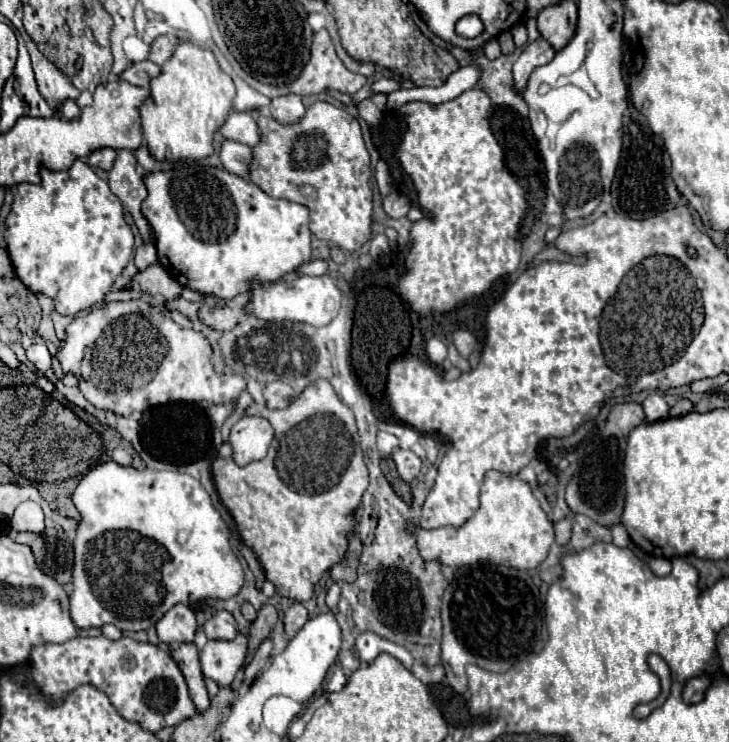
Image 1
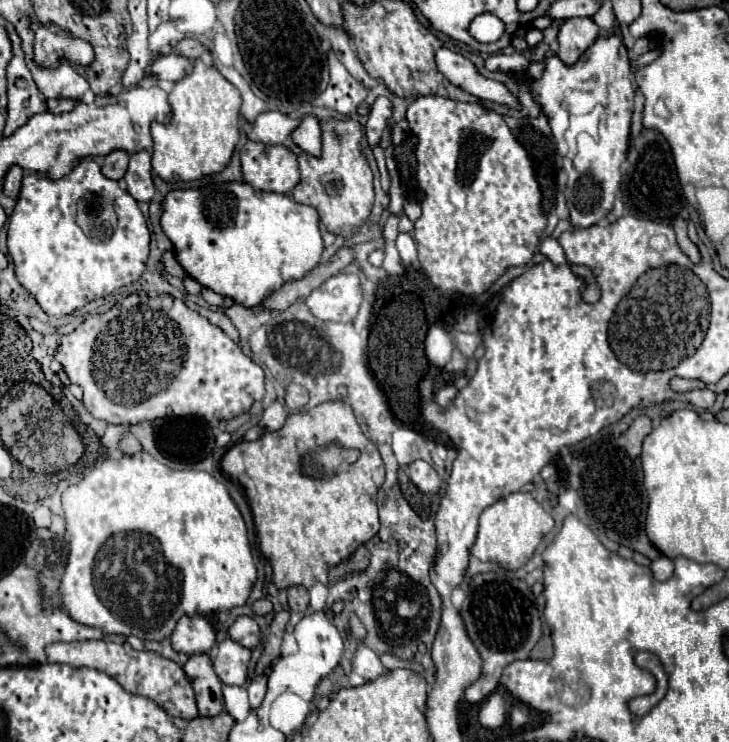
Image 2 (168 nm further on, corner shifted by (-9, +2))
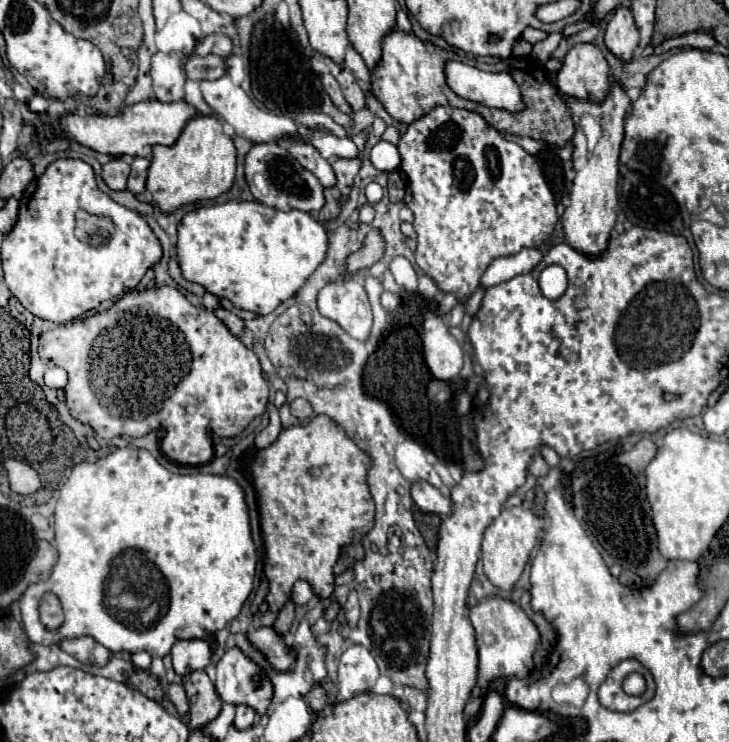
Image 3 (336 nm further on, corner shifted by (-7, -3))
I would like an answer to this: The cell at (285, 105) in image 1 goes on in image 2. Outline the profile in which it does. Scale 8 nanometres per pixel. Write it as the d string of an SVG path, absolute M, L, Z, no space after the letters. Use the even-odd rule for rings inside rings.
M302 114L298 128L290 134L292 142L304 152L318 156L320 154L320 126L314 114Z

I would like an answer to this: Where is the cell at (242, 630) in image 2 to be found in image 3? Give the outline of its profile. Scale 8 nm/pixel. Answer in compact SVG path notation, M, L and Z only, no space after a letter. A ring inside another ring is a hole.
M260 627L248 633L248 639L254 647L258 647L266 659L274 665L278 671L290 671L294 665L294 649L286 647L284 637L278 635L272 627Z

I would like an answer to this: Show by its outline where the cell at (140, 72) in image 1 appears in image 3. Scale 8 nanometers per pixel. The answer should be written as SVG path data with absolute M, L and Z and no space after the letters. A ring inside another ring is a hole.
M192 55L188 59L186 67L186 75L194 81L202 81L202 79L220 79L222 75L226 75L226 59L220 55Z

